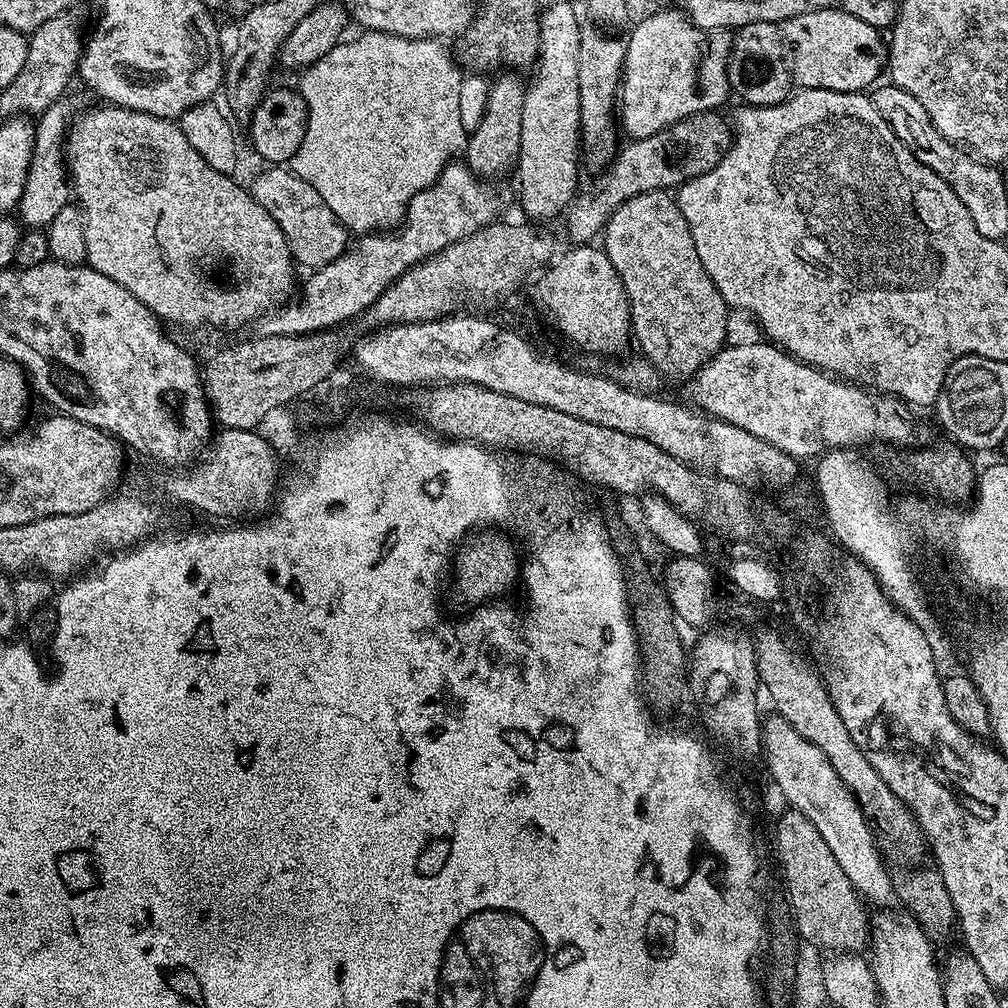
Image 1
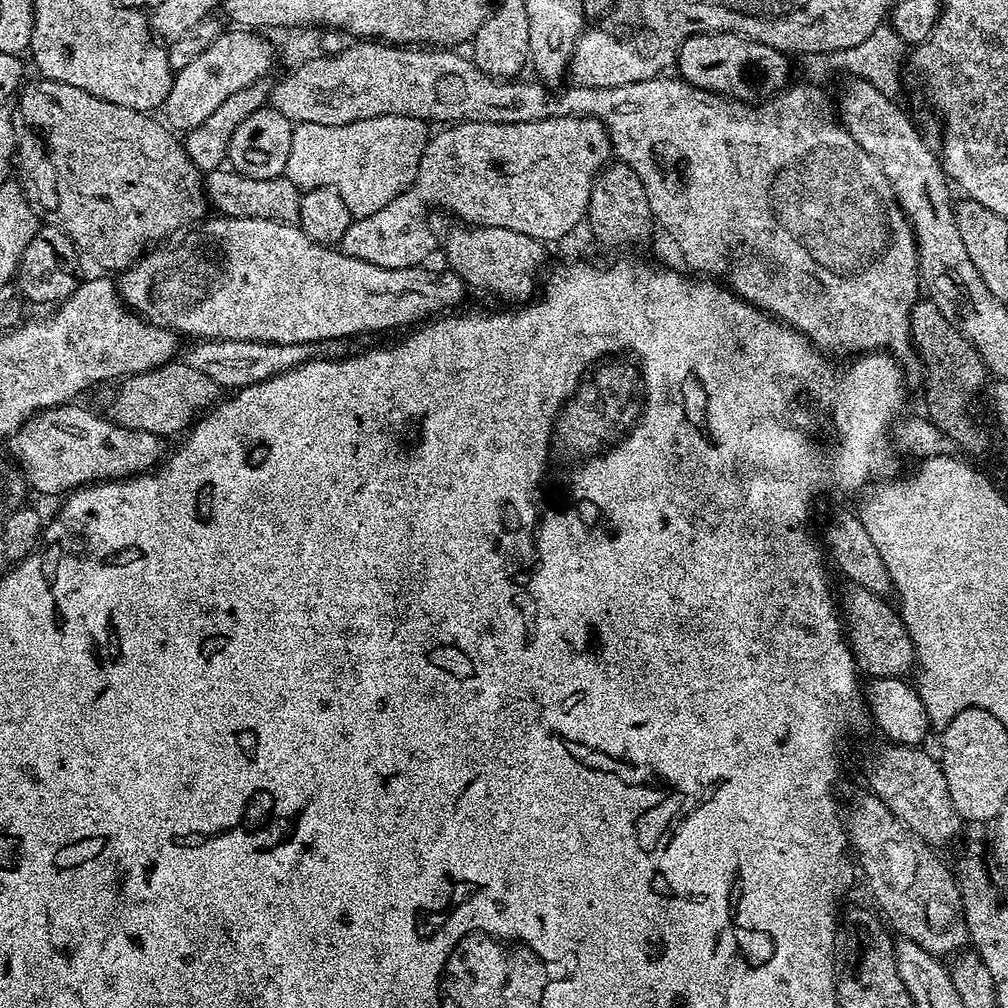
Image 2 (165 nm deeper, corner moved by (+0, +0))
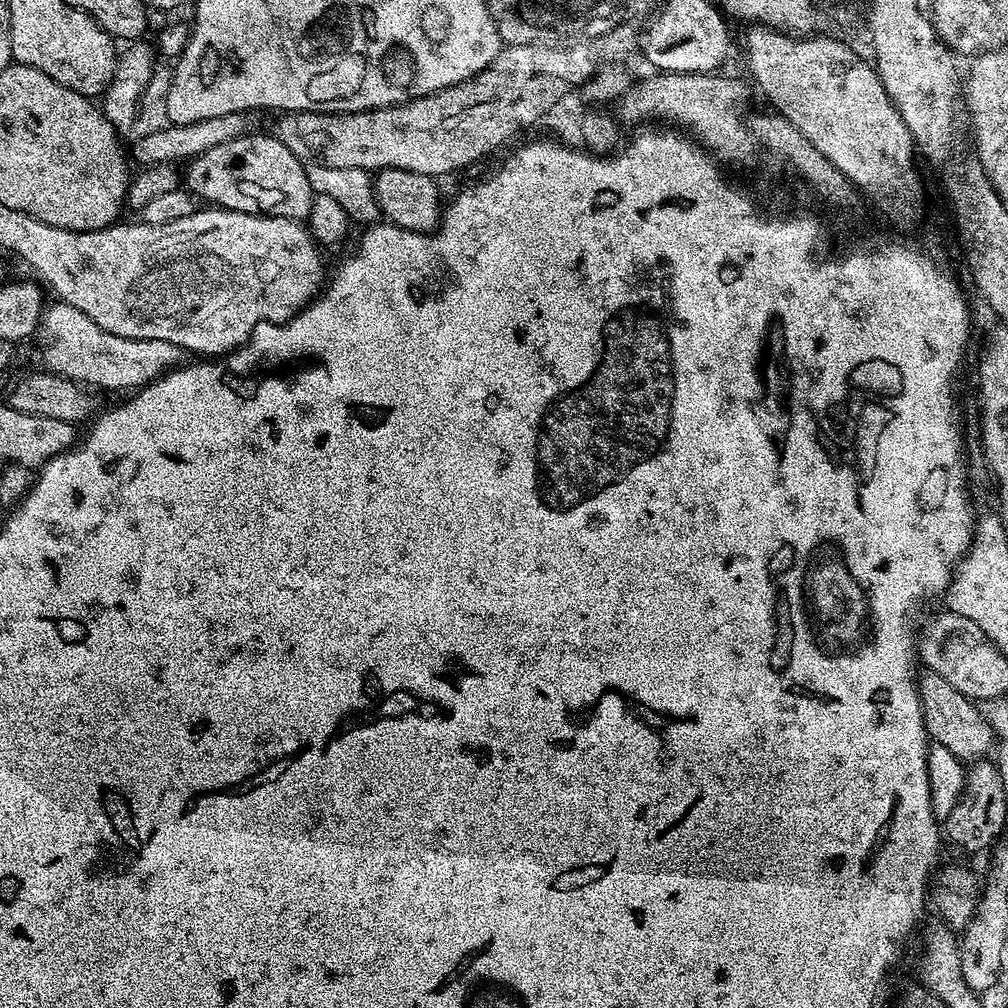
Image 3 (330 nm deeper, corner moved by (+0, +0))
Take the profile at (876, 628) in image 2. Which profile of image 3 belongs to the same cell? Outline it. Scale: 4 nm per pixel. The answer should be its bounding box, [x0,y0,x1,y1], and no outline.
[916,670,994,762]

